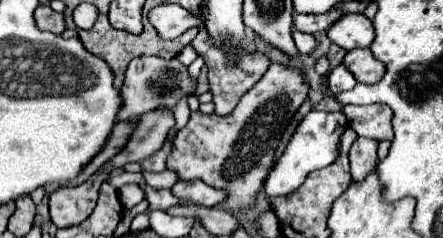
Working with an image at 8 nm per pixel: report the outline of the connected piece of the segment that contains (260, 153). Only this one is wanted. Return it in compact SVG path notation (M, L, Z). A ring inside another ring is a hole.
M271 64L265 76L239 100L237 108L229 116L217 116L217 114L201 114L191 112L191 118L183 130L177 132L173 140L173 150L167 156L167 168L177 174L179 180L193 180L199 178L205 184L219 188L227 194L223 200L225 210L235 212L235 210L247 210L257 202L257 194L269 174L269 170L275 166L275 150L281 142L281 136L287 128L287 124L293 120L295 112L299 106L307 100L309 92L309 82L307 76L303 74L301 68L293 66L283 66L283 64Z

